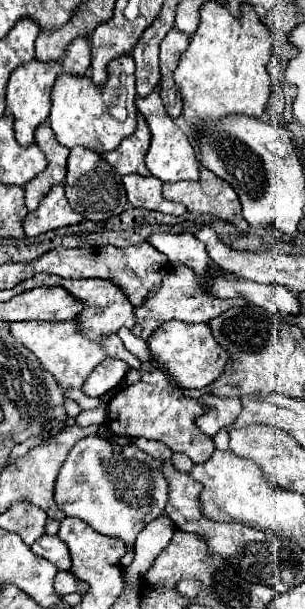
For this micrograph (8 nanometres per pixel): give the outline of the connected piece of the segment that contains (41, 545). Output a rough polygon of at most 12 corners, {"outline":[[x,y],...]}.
{"outline":[[43,535],[31,551],[59,571],[71,571],[67,545],[57,535]]}

